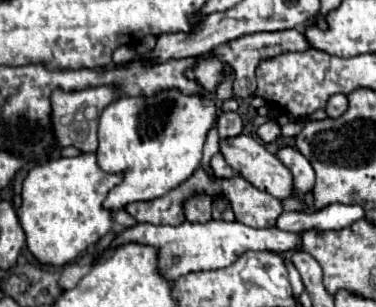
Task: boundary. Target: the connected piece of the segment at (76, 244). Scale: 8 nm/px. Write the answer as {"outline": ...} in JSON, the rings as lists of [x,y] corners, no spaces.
{"outline":[[[94,153],[34,165],[22,185],[22,205],[16,209],[30,253],[40,263],[62,267],[86,251],[88,245],[100,241],[112,227],[112,215],[102,207],[102,201],[120,181],[122,175],[110,175],[98,167]]]}

